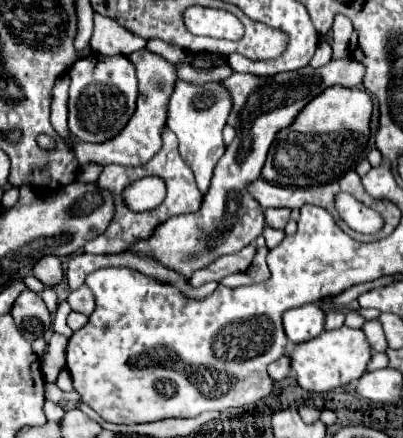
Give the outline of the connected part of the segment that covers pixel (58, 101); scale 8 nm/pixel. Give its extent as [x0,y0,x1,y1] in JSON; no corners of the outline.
[52,79,70,139]

